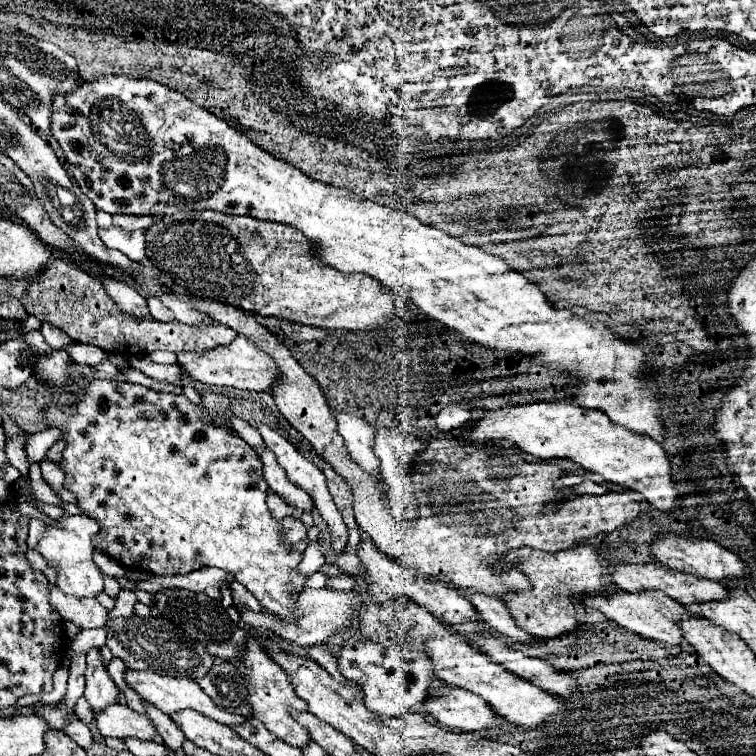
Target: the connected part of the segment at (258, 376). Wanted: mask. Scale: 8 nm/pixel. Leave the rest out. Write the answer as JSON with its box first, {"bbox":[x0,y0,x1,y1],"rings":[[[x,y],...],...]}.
{"bbox":[176,336,278,392],"rings":[[[236,336],[226,346],[216,346],[212,350],[204,352],[176,352],[180,368],[196,382],[208,384],[208,386],[234,386],[240,390],[256,390],[256,392],[268,392],[278,378],[278,368],[272,362],[270,356],[264,356],[264,352],[258,352],[254,344],[250,344],[244,336]]]}

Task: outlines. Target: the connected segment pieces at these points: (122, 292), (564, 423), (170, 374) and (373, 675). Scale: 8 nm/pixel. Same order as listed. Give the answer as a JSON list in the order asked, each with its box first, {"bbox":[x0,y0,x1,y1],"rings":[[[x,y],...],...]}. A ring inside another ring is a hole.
[{"bbox":[100,278,148,318],"rings":[[[100,278],[106,292],[110,294],[110,298],[128,314],[136,316],[136,318],[144,318],[148,316],[148,306],[146,306],[146,298],[142,298],[138,294],[138,290],[122,280],[114,280],[114,278]]]},{"bbox":[458,402,682,510],"rings":[[[570,402],[556,404],[528,404],[512,410],[486,412],[472,428],[458,432],[462,440],[510,440],[520,450],[538,458],[568,458],[584,470],[600,474],[606,482],[620,484],[628,490],[640,492],[646,502],[658,510],[674,510],[682,498],[676,494],[676,486],[670,474],[670,460],[660,444],[650,436],[636,434],[624,426],[612,424],[612,420],[590,408],[580,408]]]},{"bbox":[130,356,182,384],"rings":[[[148,356],[142,358],[130,358],[132,368],[142,370],[146,376],[160,380],[160,382],[172,382],[172,384],[180,384],[182,372],[178,372],[178,364],[172,366],[164,366],[164,364],[154,364]]]},{"bbox":[338,638,442,720],"rings":[[[348,638],[342,644],[338,668],[344,674],[344,678],[362,686],[364,704],[378,720],[388,720],[392,716],[402,716],[414,712],[416,708],[422,708],[420,700],[426,698],[426,692],[442,684],[430,672],[430,660],[426,660],[424,652],[406,650],[406,646],[400,644],[380,648],[380,644],[366,644],[366,640],[362,638]]]}]

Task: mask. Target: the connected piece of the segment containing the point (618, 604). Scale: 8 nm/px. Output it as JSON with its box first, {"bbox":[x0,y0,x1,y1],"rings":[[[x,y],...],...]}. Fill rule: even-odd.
{"bbox":[582,592,688,644],"rings":[[[616,592],[616,594],[594,594],[594,596],[582,596],[582,604],[600,610],[608,620],[618,622],[620,626],[654,640],[658,644],[680,644],[682,642],[682,628],[678,624],[678,618],[682,612],[688,612],[682,604],[668,598],[664,592],[642,592],[642,594],[630,594],[630,592]]]}

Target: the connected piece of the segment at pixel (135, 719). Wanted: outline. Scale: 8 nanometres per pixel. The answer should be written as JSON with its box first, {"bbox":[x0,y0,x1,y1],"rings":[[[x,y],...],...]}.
{"bbox":[94,704,158,740],"rings":[[[110,704],[104,710],[94,714],[94,724],[102,736],[114,736],[114,738],[138,738],[138,740],[152,740],[158,732],[152,726],[152,722],[128,706]]]}

